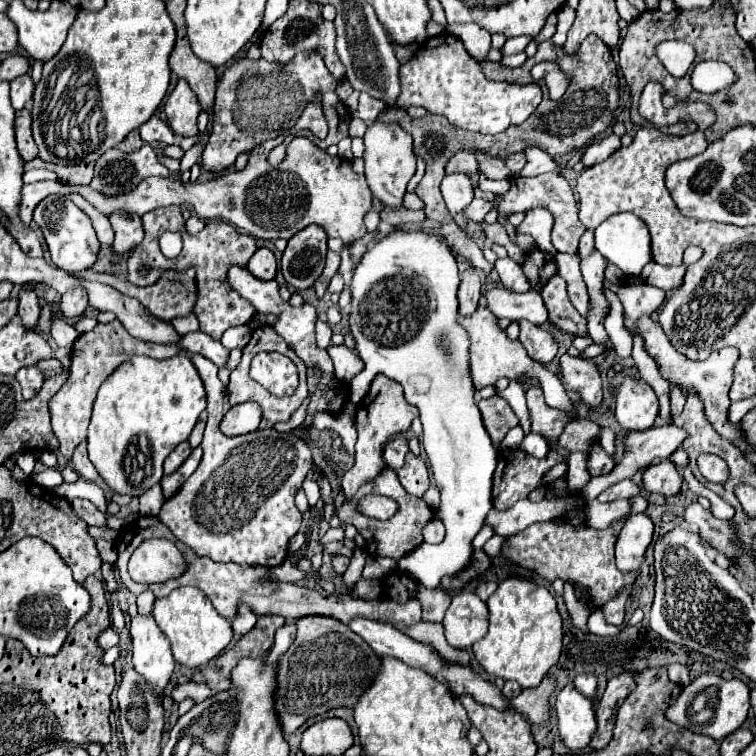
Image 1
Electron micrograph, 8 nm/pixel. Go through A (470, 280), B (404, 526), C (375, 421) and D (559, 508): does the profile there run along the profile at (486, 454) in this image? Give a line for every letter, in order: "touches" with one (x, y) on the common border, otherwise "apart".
A: touches (457, 293)
B: touches (410, 551)
C: touches (401, 388)
D: touches (487, 513)

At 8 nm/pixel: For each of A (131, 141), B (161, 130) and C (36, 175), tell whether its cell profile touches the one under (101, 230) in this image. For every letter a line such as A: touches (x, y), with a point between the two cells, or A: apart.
A: apart
B: apart
C: apart

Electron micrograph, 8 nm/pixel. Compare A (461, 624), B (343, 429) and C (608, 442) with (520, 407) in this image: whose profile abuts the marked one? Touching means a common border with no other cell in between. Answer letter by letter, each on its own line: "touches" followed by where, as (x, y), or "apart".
A: apart
B: apart
C: apart

